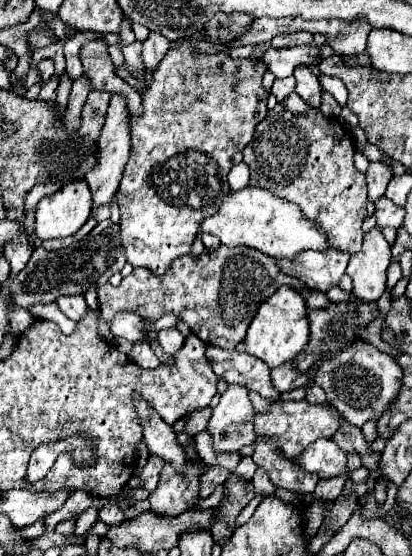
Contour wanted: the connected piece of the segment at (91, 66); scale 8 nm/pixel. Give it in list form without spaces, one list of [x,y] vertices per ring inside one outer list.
[[[103,39],[89,41],[81,47],[79,51],[81,63],[85,69],[85,75],[89,77],[91,89],[97,91],[107,91],[107,93],[117,93],[123,95],[129,106],[129,112],[132,117],[142,115],[141,95],[134,87],[131,87],[123,79],[117,77],[115,67],[111,63],[111,57],[107,53],[107,43]]]

